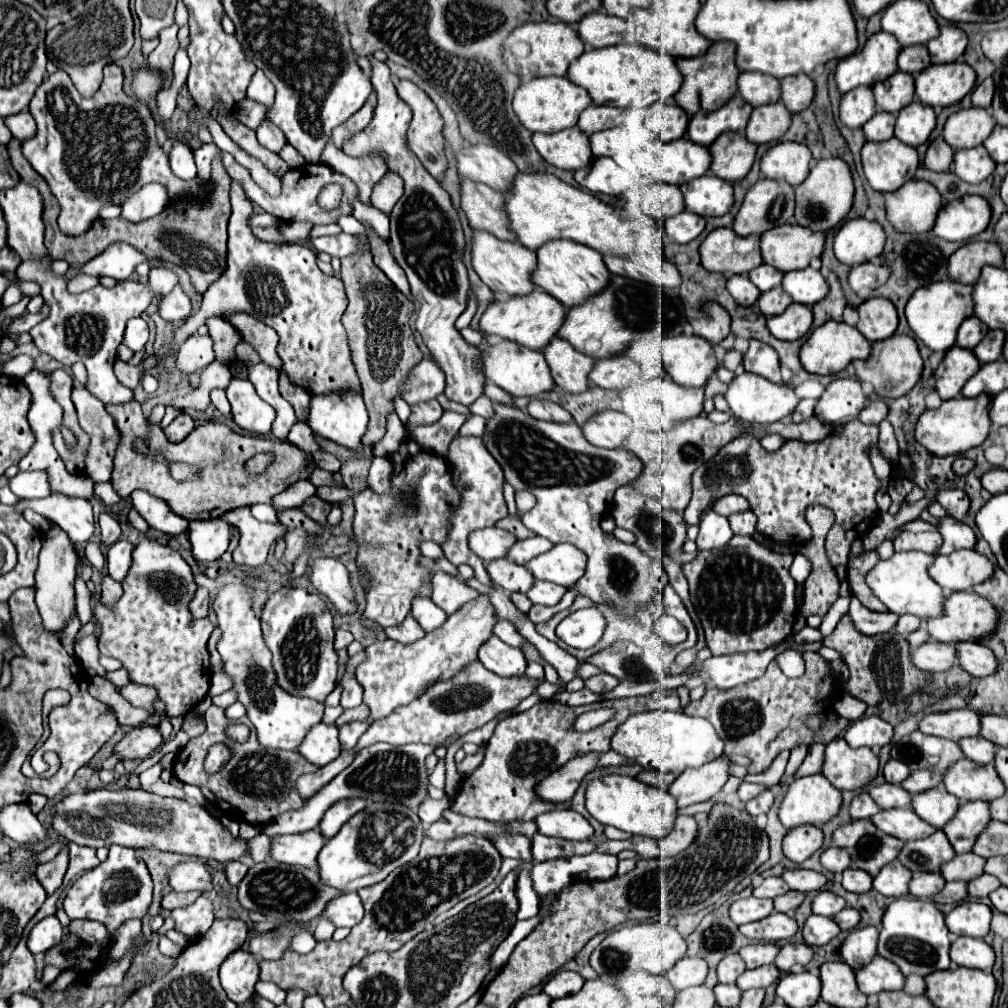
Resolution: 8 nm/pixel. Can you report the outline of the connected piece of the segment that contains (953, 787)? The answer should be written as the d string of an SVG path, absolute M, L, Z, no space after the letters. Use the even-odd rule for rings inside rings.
M964 757L944 771L942 781L946 791L956 795L960 801L992 801L1006 791L992 763L980 767Z

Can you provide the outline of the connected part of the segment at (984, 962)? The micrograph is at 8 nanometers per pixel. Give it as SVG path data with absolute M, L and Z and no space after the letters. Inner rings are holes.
M958 937L950 947L950 957L956 965L990 971L994 965L994 951L984 939Z

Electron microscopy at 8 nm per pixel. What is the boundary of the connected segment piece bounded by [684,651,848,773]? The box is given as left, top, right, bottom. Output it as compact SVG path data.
M804 653L804 661L806 673L795 679L786 678L773 660L766 673L752 683L744 683L740 687L734 687L732 691L716 691L714 687L708 687L706 695L700 701L688 703L684 713L690 717L708 719L720 739L724 739L726 743L724 753L748 757L748 773L762 773L770 767L780 751L792 749L798 743L810 745L814 739L828 743L828 739L840 735L848 725L848 721L840 717L836 725L826 723L820 735L808 731L808 727L804 725L806 717L812 713L826 713L830 709L830 701L836 693L836 681L828 671L828 663L818 653Z

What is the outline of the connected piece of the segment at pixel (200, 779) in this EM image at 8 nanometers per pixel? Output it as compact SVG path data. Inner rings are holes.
M212 705L204 713L204 719L206 719L206 731L200 737L190 739L188 745L176 755L174 775L182 783L200 787L204 797L210 803L218 805L216 809L220 809L220 813L230 817L242 817L246 823L258 825L258 827L268 823L276 815L282 815L284 811L296 809L300 807L300 803L304 803L300 795L296 795L296 779L304 773L314 773L318 769L316 765L308 763L298 751L264 751L256 741L254 727L250 727L250 737L246 743L232 741L226 735L226 727L230 721L224 715L224 709L220 707ZM218 741L228 741L228 747L234 749L234 757L228 763L228 767L220 771L220 775L208 775L202 767L202 761L204 761L206 749Z

